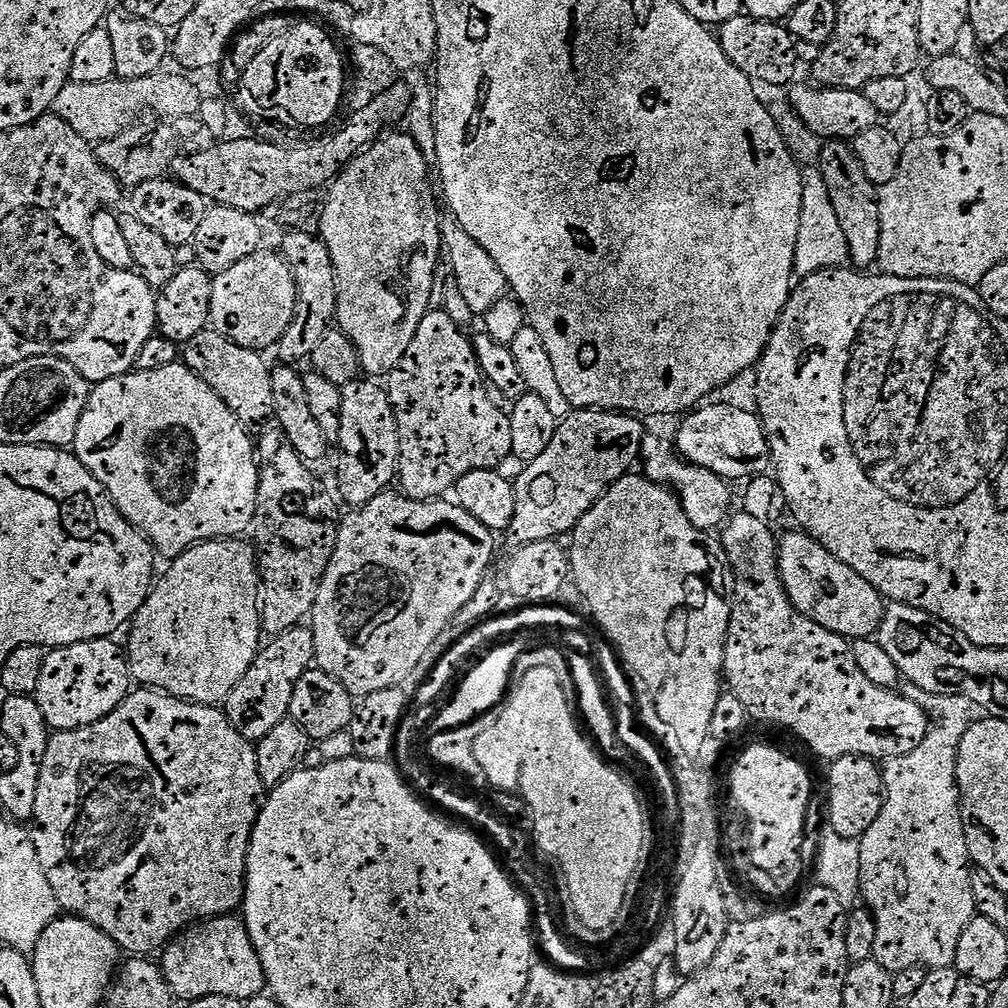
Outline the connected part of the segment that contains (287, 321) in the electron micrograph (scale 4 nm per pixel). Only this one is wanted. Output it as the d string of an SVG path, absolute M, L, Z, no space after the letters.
M279 255L263 256L238 262L213 279L210 324L225 341L243 348L272 350L290 332L296 308L298 316L298 293L287 260Z

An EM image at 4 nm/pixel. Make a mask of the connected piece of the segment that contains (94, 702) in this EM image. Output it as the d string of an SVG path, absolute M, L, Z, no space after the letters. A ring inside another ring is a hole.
M112 638L87 640L59 653L58 659L42 678L38 693L39 706L49 729L61 728L64 732L76 732L79 728L88 728L99 720L111 717L114 706L121 709L125 707L134 688L134 677L126 674L126 669L130 667L129 657L114 641ZM120 688L121 698L118 698L116 704L112 704L108 696L114 696L116 692L120 692Z

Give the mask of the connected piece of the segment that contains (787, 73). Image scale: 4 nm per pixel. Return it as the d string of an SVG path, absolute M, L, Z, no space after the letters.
M741 14L719 25L718 39L725 57L730 58L730 62L734 66L738 66L738 70L746 73L753 82L759 82L761 85L763 85L762 83L773 84L774 87L780 88L783 84L790 83L796 76L796 47L798 47L798 41L783 23L771 20L754 20L747 14Z

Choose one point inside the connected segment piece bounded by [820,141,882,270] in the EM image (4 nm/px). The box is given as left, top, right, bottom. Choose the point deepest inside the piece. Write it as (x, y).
(849, 193)

